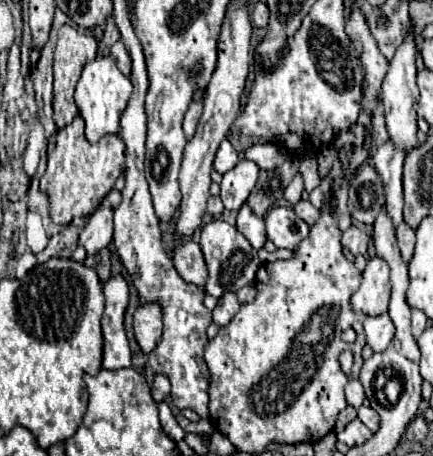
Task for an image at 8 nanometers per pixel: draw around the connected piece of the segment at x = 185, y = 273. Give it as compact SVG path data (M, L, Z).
M185 241L175 249L173 255L175 269L179 275L193 285L203 287L207 283L207 265L203 261L203 251L199 249L199 243L195 241Z

